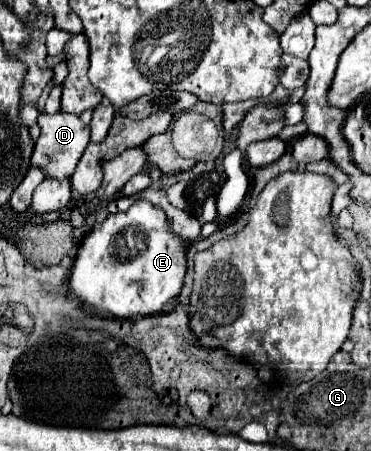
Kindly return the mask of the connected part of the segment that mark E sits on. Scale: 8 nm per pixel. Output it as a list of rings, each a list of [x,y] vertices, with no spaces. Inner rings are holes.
[[[140,199],[128,211],[108,215],[104,223],[96,225],[84,239],[84,245],[76,255],[74,267],[70,271],[70,293],[76,295],[88,309],[92,309],[98,315],[130,319],[132,315],[162,313],[164,307],[180,295],[184,275],[188,269],[186,251],[188,243],[182,241],[178,233],[174,233],[164,209]]]

